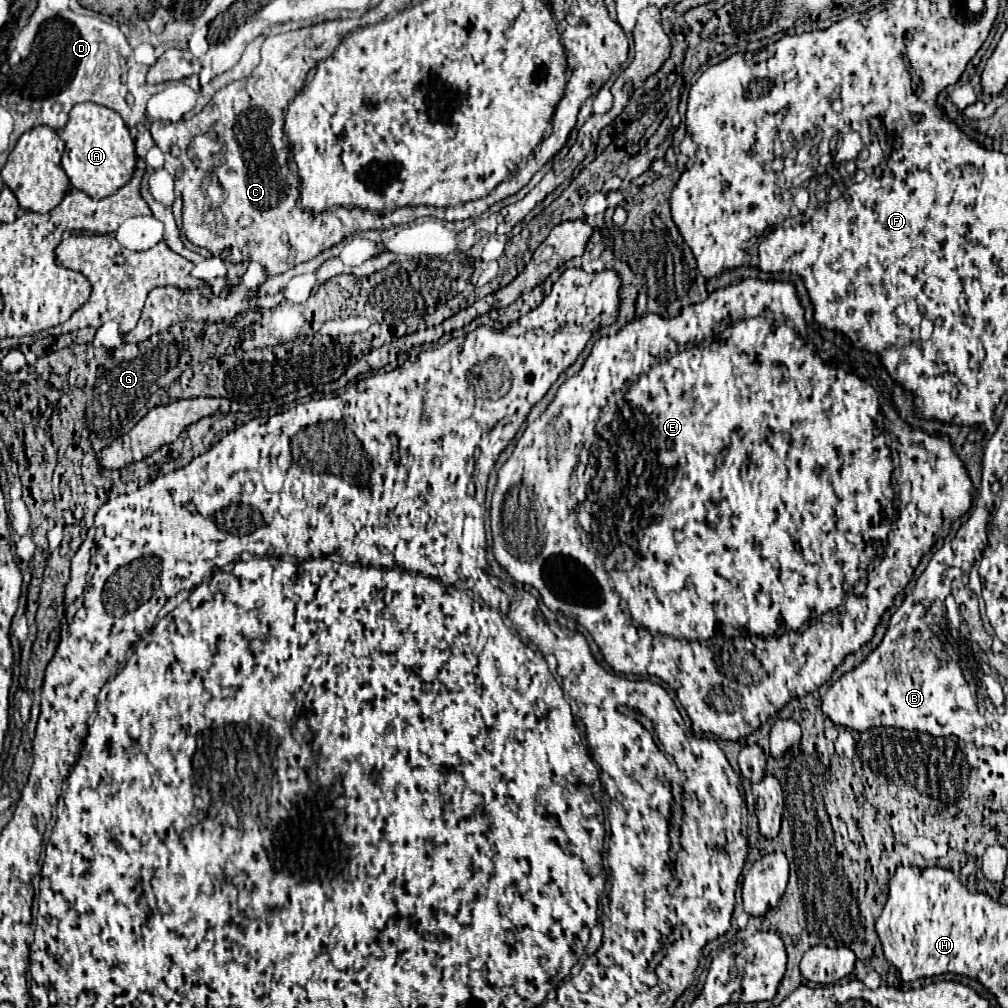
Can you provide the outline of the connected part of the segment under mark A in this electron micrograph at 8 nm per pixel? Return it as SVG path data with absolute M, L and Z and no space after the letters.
M83 102L75 104L69 112L69 122L59 132L65 142L61 168L69 176L73 188L85 192L93 200L101 200L117 192L125 182L131 180L135 170L135 142L121 116L105 106Z

